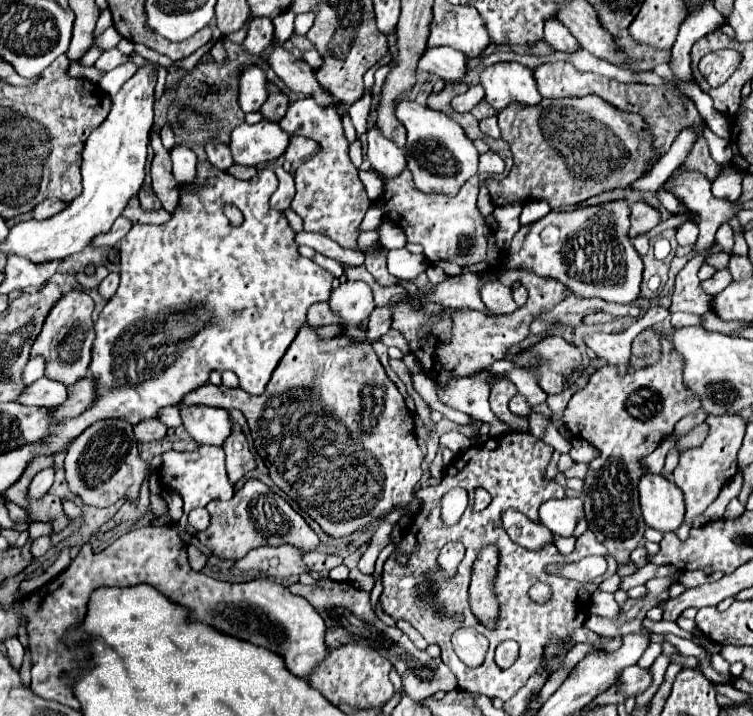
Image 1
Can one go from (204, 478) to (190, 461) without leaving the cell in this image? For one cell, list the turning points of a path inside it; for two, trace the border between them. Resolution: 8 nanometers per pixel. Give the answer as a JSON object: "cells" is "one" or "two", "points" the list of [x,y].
{"cells":"one","points":[[199,471]]}

